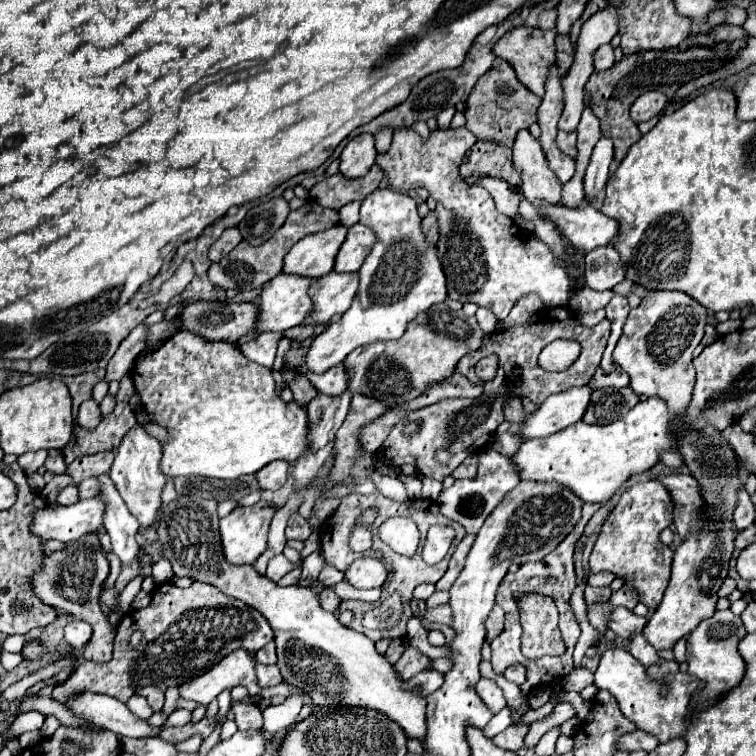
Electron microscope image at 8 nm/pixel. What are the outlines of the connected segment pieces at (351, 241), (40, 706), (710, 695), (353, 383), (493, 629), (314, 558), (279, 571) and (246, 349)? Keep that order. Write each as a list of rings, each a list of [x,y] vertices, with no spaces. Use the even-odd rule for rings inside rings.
[[[355,224],[349,228],[347,238],[335,258],[335,272],[355,272],[361,268],[365,256],[371,252],[375,244],[373,230],[365,228],[365,224]]]
[[[33,696],[33,698],[25,698],[23,702],[21,702],[21,710],[19,710],[19,714],[25,714],[25,712],[31,712],[31,710],[39,710],[41,714],[45,714],[45,716],[49,716],[49,714],[53,714],[55,718],[59,718],[59,722],[61,724],[67,724],[67,726],[75,726],[75,724],[85,724],[85,726],[91,726],[93,728],[93,724],[89,724],[87,720],[83,720],[83,718],[77,718],[77,716],[73,716],[65,706],[61,706],[57,700],[53,700],[51,696]]]
[[[717,610],[711,618],[701,620],[701,624],[689,634],[687,638],[687,662],[689,662],[689,674],[703,682],[703,688],[699,688],[689,708],[693,712],[701,712],[705,708],[715,706],[721,702],[721,698],[735,688],[745,676],[745,660],[737,652],[737,644],[745,638],[747,630],[739,616],[735,616],[731,610]]]
[[[433,304],[433,308],[417,314],[417,320],[409,322],[409,328],[405,330],[405,336],[401,336],[399,340],[377,340],[373,344],[361,346],[357,350],[353,350],[347,358],[345,358],[345,370],[347,370],[347,384],[349,384],[349,392],[351,394],[365,394],[377,400],[383,400],[389,406],[397,406],[401,402],[413,400],[415,396],[419,396],[429,384],[441,382],[443,378],[449,378],[457,366],[457,362],[471,350],[477,350],[481,346],[483,340],[483,332],[473,318],[465,316],[463,310],[451,310],[445,304]]]
[[[499,604],[493,606],[491,613],[487,616],[485,620],[485,630],[487,630],[487,641],[492,642],[504,628],[505,623],[505,613],[503,608]]]
[[[318,548],[302,562],[302,574],[299,582],[301,586],[310,586],[311,583],[318,579],[322,567],[325,565],[325,559],[321,549]]]
[[[279,554],[279,556],[275,556],[271,562],[269,562],[269,566],[267,566],[266,576],[277,583],[284,574],[287,574],[289,570],[293,570],[295,568],[295,564],[291,564],[291,562],[287,562],[287,558],[283,556],[283,554]]]
[[[263,332],[255,340],[243,344],[241,352],[247,358],[251,358],[253,362],[259,362],[259,364],[263,364],[267,368],[273,368],[277,344],[279,344],[281,338],[283,338],[283,332]]]

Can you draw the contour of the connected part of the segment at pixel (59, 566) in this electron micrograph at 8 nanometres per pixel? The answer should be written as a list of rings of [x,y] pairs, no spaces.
[[[89,534],[81,540],[67,544],[65,550],[49,554],[43,564],[43,570],[37,576],[33,576],[35,592],[45,604],[49,604],[57,610],[63,610],[63,612],[77,612],[77,618],[91,624],[93,636],[91,636],[89,644],[85,644],[81,656],[85,660],[95,660],[95,662],[107,662],[111,658],[113,636],[115,636],[115,630],[111,628],[107,616],[99,608],[101,586],[103,586],[107,574],[109,574],[109,562],[101,552],[99,538],[95,534]]]

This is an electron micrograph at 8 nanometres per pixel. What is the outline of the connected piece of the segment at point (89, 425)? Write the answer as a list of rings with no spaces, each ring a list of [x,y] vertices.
[[[87,400],[87,402],[81,404],[81,408],[79,408],[79,418],[77,418],[77,422],[79,422],[81,428],[93,430],[101,420],[103,420],[103,416],[101,416],[99,404],[97,404],[95,400]]]

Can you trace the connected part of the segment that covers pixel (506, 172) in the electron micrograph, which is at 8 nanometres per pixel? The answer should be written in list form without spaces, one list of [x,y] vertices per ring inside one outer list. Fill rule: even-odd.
[[[477,140],[473,148],[467,152],[465,160],[461,162],[459,172],[463,180],[493,176],[493,178],[505,180],[515,188],[521,186],[519,172],[513,170],[511,149],[491,140],[489,142]]]

